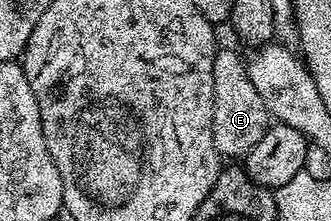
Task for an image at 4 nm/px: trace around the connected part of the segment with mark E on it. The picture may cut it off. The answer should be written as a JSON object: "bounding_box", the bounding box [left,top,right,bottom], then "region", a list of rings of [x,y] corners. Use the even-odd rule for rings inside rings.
{"bounding_box":[213,49,269,160],"region":[[[220,49],[215,55],[213,64],[213,96],[215,97],[215,111],[213,124],[215,135],[213,144],[220,155],[231,157],[231,160],[242,159],[261,136],[265,136],[269,125],[269,115],[261,96],[253,86],[247,74],[247,63],[235,50]]]}

